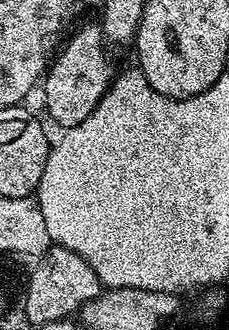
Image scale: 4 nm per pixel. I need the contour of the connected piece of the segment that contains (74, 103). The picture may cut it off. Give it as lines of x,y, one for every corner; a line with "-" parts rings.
100,23
85,24
65,45
61,48
61,53
52,57
51,63
48,65
47,71
43,77
43,88
45,84
45,108
49,111
49,116
58,124
58,129
64,130
79,126
79,122
83,122
83,118
87,118
87,114
91,114
91,110
95,110
95,106
99,106
99,102
103,98
103,94
109,89
109,85
113,83
115,75
115,67
109,61
110,49
105,42
105,35
101,32

